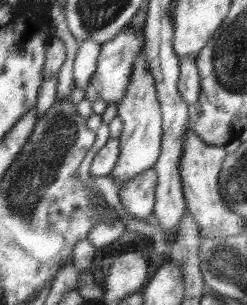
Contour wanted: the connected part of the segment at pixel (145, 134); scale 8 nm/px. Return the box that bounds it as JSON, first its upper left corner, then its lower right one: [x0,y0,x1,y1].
[109,37,163,188]

